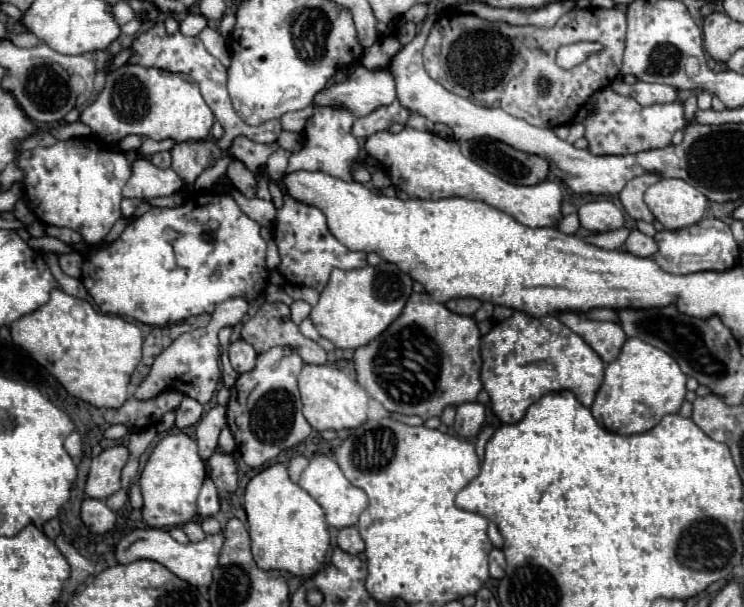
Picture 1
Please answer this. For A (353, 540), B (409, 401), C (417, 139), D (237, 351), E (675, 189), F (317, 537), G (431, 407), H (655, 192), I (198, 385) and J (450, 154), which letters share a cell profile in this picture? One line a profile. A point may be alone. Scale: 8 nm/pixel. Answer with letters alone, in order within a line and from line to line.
A
B G
C J
D
E H
F
I

